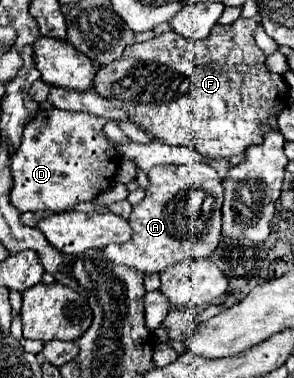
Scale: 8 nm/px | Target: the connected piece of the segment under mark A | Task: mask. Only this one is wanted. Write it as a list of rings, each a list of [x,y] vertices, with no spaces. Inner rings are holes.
[[[188,162],[178,166],[174,164],[154,166],[148,172],[146,196],[140,204],[132,208],[132,216],[128,218],[134,230],[132,238],[124,244],[108,244],[104,248],[104,256],[110,262],[136,268],[142,274],[162,272],[170,264],[182,262],[188,256],[208,256],[218,246],[218,240],[220,240],[222,196],[224,196],[224,188],[216,170],[204,162]],[[194,190],[204,192],[206,198],[200,206],[198,216],[190,220],[186,216],[186,206]],[[178,214],[182,214],[182,220],[178,220]]]

